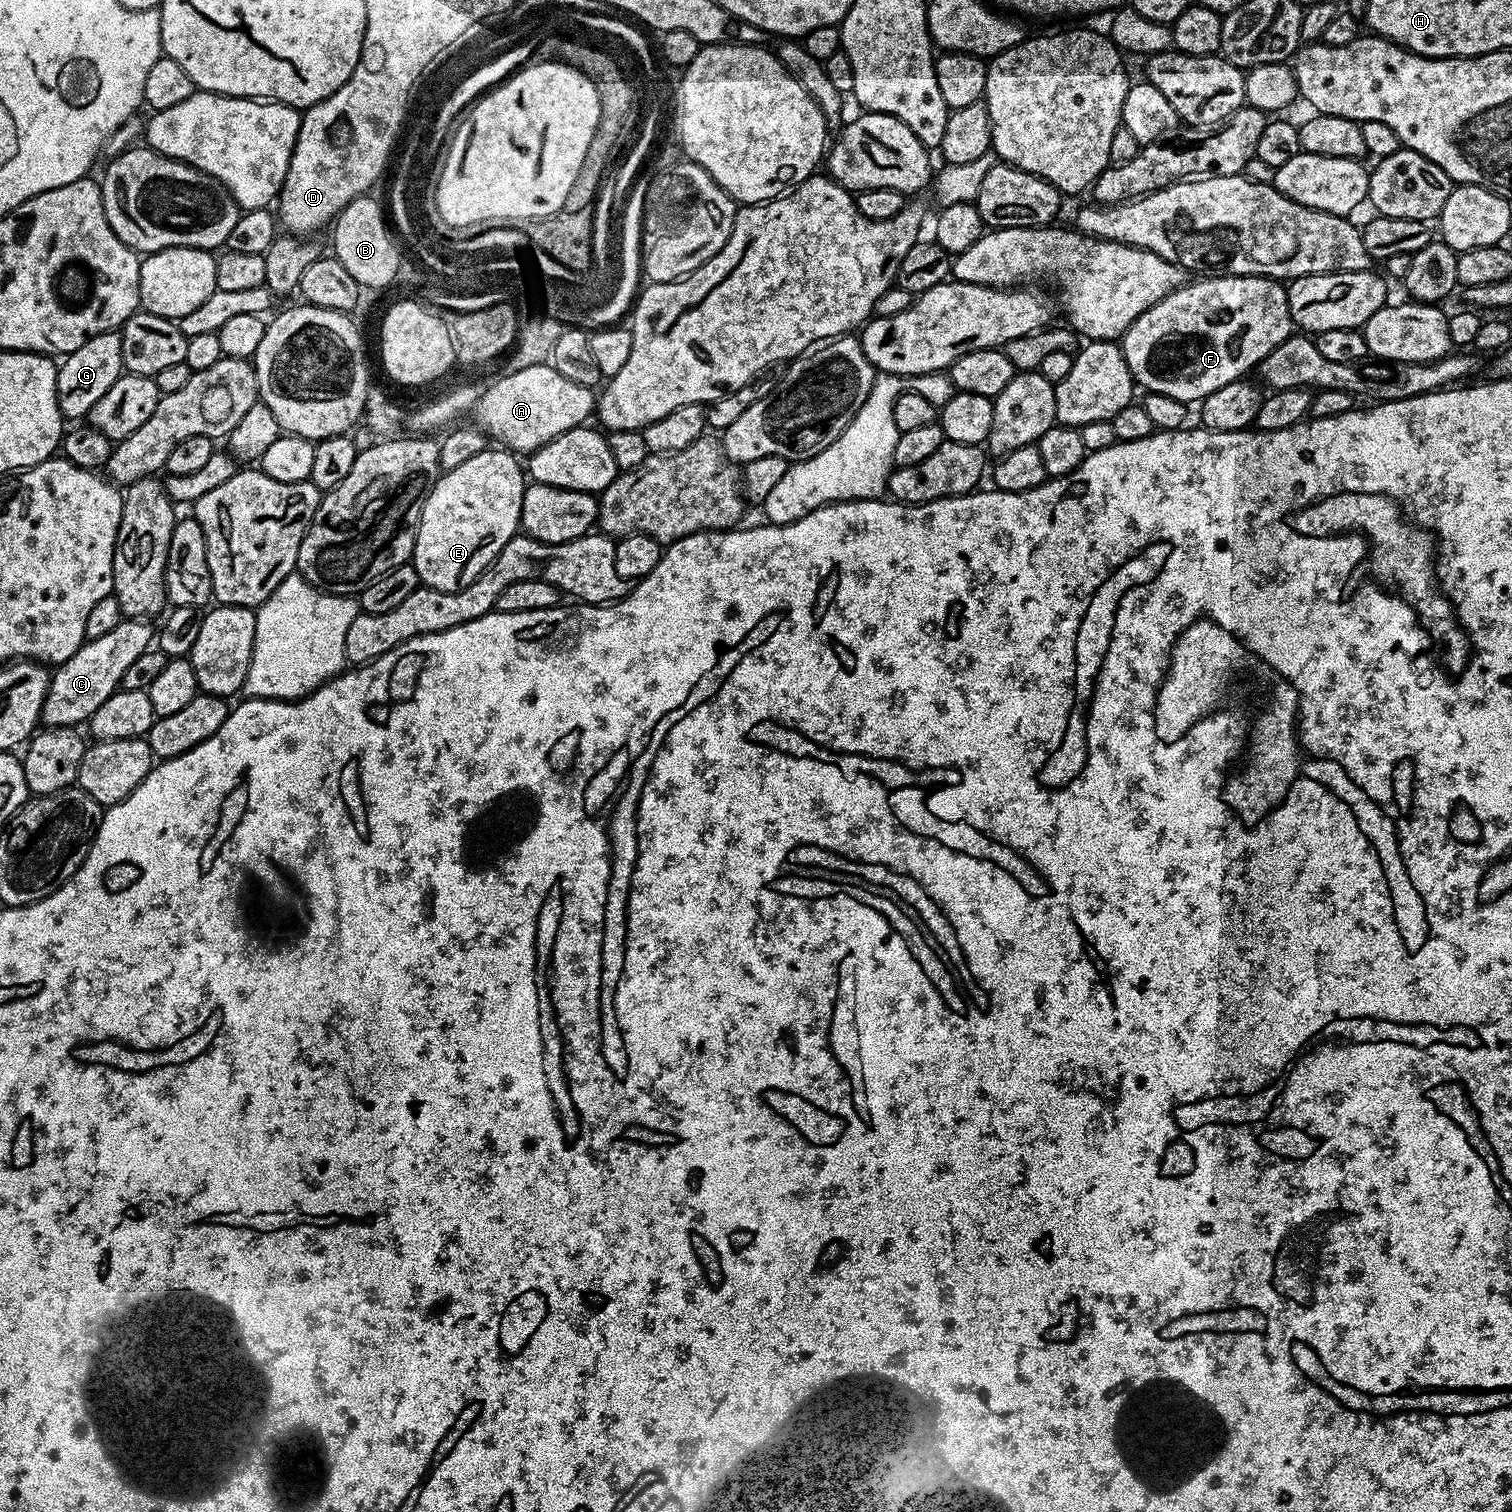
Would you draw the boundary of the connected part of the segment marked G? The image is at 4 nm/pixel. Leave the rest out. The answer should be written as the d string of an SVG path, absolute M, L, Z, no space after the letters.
M119 331L103 332L78 346L78 350L67 353L59 361L56 369L56 393L58 406L62 410L65 421L80 422L88 415L88 411L114 386L114 382L124 372L122 362L122 338Z

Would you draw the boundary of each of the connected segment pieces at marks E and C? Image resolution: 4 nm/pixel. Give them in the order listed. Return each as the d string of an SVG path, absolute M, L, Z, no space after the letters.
M486 450L482 454L474 454L470 462L458 466L458 470L443 473L424 503L420 525L416 531L416 545L412 551L410 563L418 570L421 585L443 592L457 592L486 571L510 542L520 528L522 514L522 498L526 487L526 472L515 455L508 450L492 452Z
M121 619L110 634L87 641L70 659L51 673L48 693L40 719L49 728L76 728L83 725L124 683L126 669L138 654L148 651L154 640L154 628L148 620Z

